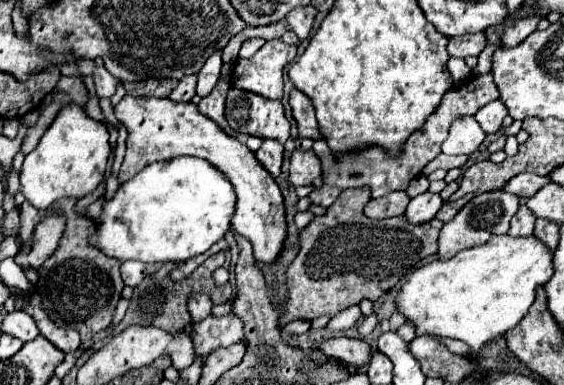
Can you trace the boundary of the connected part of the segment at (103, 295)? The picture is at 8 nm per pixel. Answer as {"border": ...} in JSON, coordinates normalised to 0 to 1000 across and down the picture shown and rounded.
{"border":[[[128,517],[96,527],[94,543],[108,543],[117,561],[117,592],[96,660],[67,696],[64,764],[71,764],[74,800],[99,847],[138,857],[145,888],[152,888],[199,836],[206,790],[216,774],[220,732],[213,722],[213,686],[202,670],[188,670],[188,660],[181,660],[170,639],[160,639],[156,618],[167,608],[170,577],[142,566],[133,532],[135,522]]]}

